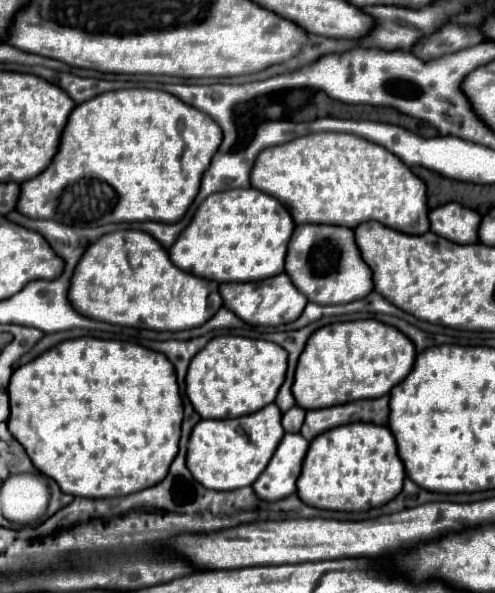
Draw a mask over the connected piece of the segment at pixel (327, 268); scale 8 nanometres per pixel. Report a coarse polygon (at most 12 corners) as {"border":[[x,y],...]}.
{"border":[[297,225],[285,273],[309,301],[373,291],[347,227]]}

